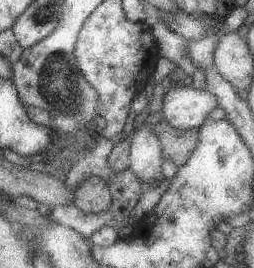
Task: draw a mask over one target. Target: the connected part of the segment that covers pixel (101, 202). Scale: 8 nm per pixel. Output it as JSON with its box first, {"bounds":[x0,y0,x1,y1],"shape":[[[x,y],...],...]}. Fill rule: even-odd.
{"bounds":[73,176,111,214],"shape":[[[88,176],[76,184],[73,196],[77,212],[83,214],[106,211],[111,202],[106,182],[96,176]]]}

